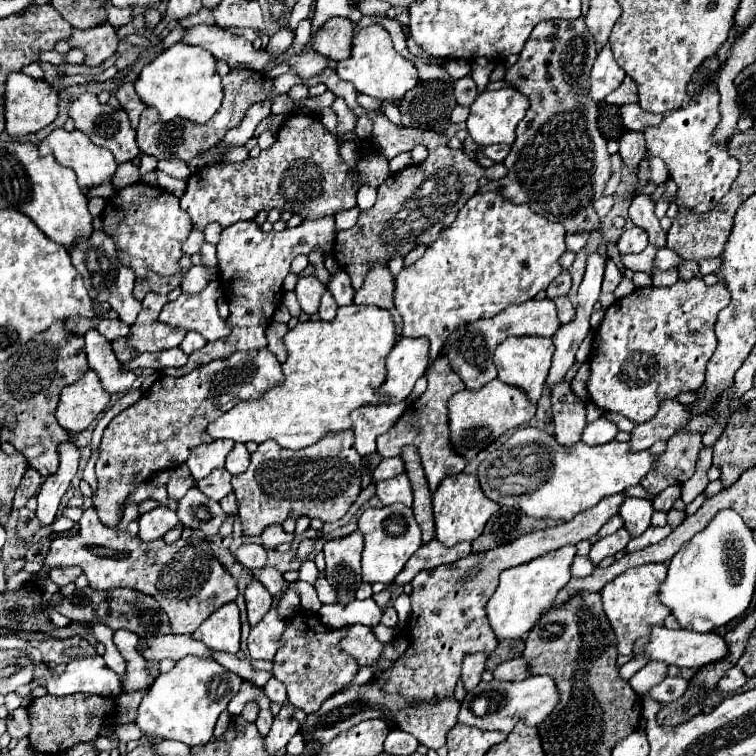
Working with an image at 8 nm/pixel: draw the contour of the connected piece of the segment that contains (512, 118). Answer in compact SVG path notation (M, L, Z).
M504 87L504 89L498 89L498 91L484 91L470 105L470 117L466 121L470 137L480 147L494 145L494 143L512 145L514 143L516 125L524 119L526 111L528 111L528 99L514 87Z

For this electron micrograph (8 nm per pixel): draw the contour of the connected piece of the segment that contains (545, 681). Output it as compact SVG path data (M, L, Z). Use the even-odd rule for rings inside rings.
M532 675L524 681L496 681L496 679L492 679L488 683L480 681L480 685L464 697L458 721L478 727L478 729L484 729L484 731L510 733L518 721L526 721L528 725L540 725L552 713L552 709L556 709L558 701L560 701L560 695L558 695L556 683L548 675ZM478 697L488 699L488 711L482 717L474 715L470 709L472 701Z

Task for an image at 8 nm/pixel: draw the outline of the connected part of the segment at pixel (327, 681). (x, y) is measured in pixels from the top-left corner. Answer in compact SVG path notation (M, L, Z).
M302 611L296 613L296 615L292 615L292 617L288 617L288 619L284 621L284 625L286 625L286 627L284 627L284 633L282 633L284 645L278 649L278 653L276 653L276 657L274 657L272 675L286 685L286 689L288 689L288 701L290 701L294 707L302 709L304 713L314 713L316 709L320 709L320 705L322 705L328 697L332 697L336 691L348 687L348 685L354 681L354 677L356 677L360 665L358 665L358 661L356 661L352 655L348 655L348 653L344 653L344 651L340 649L340 641L346 637L346 627L332 631L332 629L326 627L314 613L302 613Z

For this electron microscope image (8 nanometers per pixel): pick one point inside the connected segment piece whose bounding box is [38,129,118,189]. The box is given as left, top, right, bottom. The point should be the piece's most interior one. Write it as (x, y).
(92, 165)

